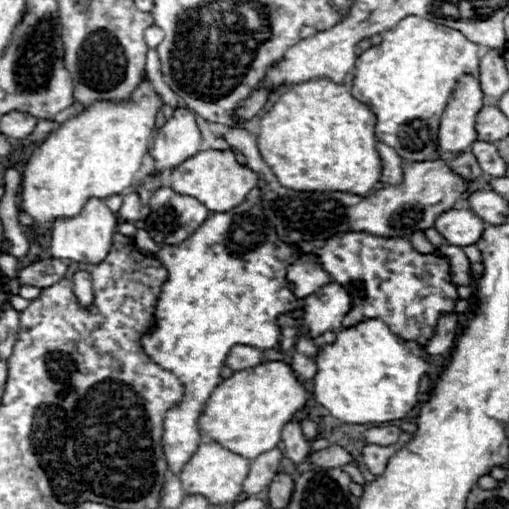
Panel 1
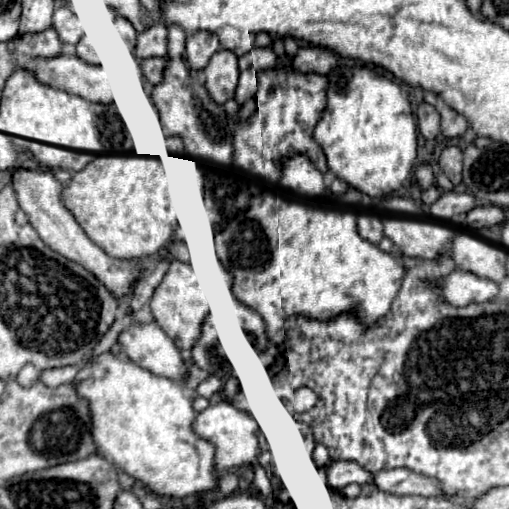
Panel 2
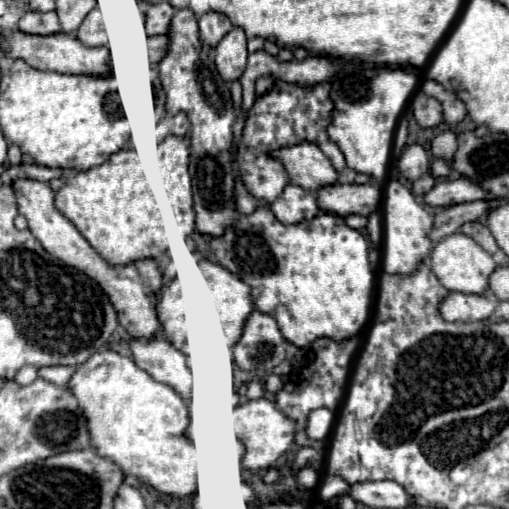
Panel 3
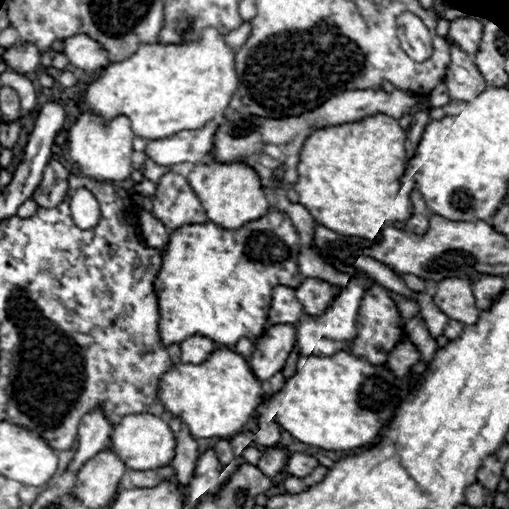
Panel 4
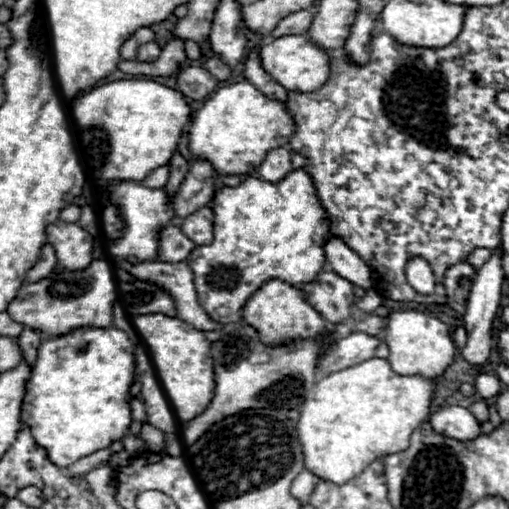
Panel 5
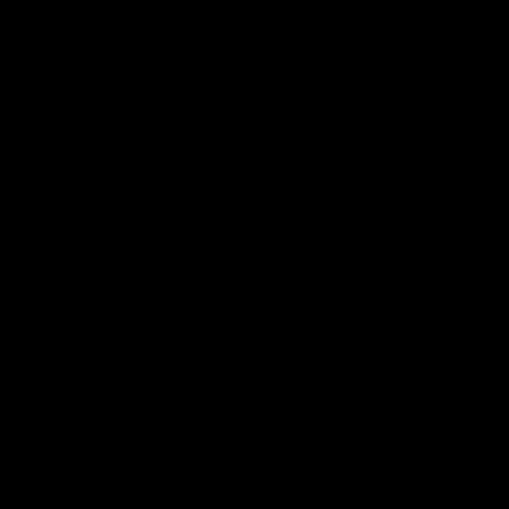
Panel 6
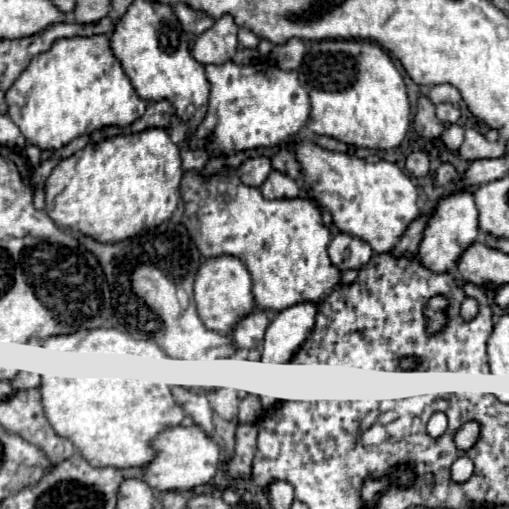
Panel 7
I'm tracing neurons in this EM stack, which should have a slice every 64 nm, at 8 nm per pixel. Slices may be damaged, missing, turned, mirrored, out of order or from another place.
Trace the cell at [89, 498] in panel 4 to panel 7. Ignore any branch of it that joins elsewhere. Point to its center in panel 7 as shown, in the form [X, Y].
[482, 266]

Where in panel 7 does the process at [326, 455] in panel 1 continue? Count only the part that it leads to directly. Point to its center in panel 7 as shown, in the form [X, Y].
[426, 124]

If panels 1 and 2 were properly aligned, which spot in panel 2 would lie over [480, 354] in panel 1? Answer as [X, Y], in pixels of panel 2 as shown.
[339, 19]

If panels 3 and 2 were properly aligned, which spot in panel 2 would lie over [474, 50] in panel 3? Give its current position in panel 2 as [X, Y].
[469, 65]

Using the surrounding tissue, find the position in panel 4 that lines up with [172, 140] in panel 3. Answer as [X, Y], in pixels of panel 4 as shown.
[406, 213]

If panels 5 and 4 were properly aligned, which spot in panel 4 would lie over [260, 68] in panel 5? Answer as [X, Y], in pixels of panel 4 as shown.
[185, 444]

